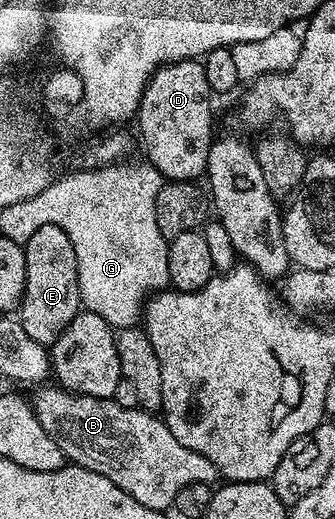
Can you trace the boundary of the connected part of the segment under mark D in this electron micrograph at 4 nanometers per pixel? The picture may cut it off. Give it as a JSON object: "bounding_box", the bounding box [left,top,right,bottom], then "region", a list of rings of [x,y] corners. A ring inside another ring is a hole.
{"bounding_box":[136,61,216,182],"region":[[[201,61],[172,62],[150,77],[138,102],[136,123],[146,149],[145,161],[156,167],[163,179],[189,182],[205,175],[210,144],[216,137],[209,98],[212,93]]]}

